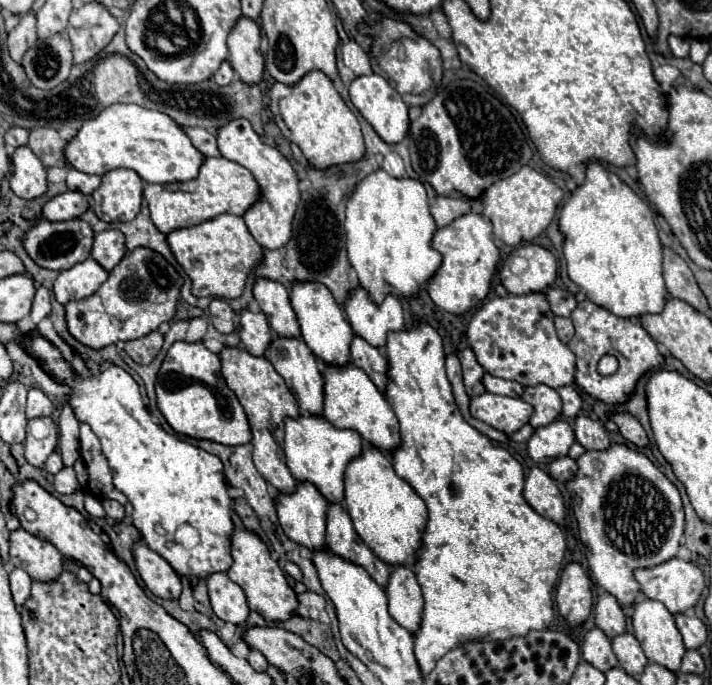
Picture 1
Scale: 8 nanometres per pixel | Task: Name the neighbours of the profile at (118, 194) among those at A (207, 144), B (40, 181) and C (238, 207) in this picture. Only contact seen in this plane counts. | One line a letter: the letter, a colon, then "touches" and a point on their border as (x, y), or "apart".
A: apart
B: apart
C: touches (142, 193)

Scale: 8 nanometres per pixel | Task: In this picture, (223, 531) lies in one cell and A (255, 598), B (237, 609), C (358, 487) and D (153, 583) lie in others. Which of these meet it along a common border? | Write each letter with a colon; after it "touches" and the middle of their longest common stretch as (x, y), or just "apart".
A: touches (230, 547)
B: touches (215, 572)
C: apart
D: touches (162, 558)

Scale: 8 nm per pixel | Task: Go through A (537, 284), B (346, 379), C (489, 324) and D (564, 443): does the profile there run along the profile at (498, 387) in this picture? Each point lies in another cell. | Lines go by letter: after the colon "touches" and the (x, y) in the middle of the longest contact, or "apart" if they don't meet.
A: apart
B: apart
C: touches (505, 378)
D: apart

